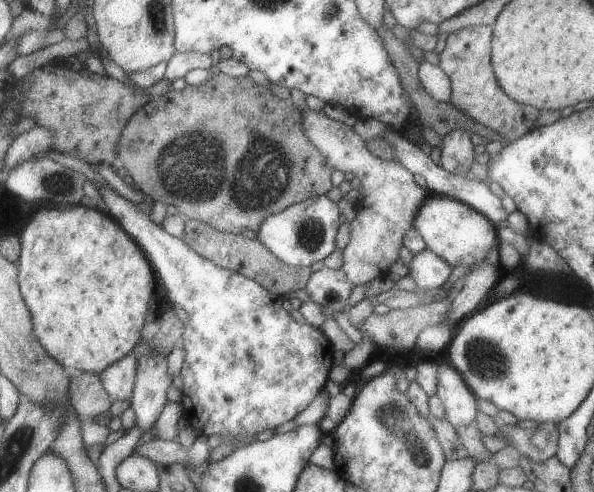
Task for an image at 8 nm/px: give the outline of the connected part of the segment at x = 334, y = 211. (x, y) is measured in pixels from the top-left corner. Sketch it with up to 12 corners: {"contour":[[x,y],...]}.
{"contour":[[315,196],[268,216],[256,237],[299,267],[336,250],[337,204]]}

